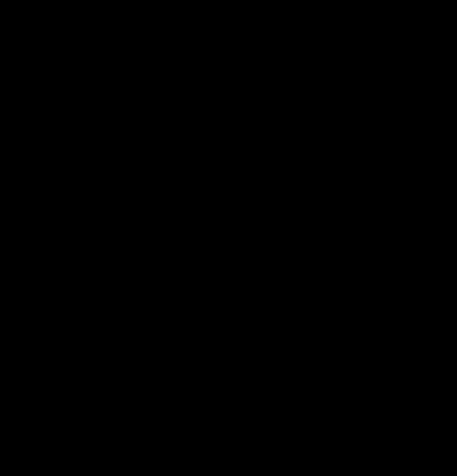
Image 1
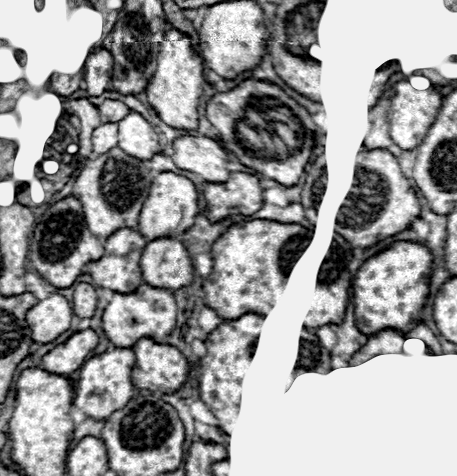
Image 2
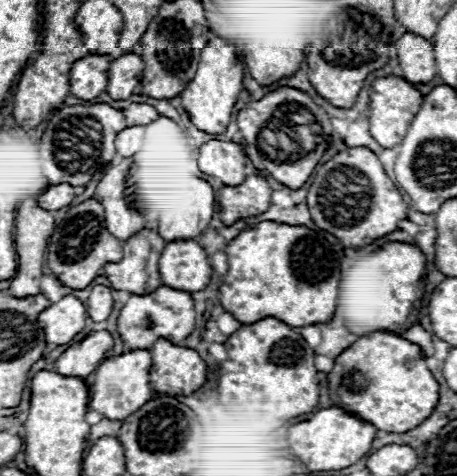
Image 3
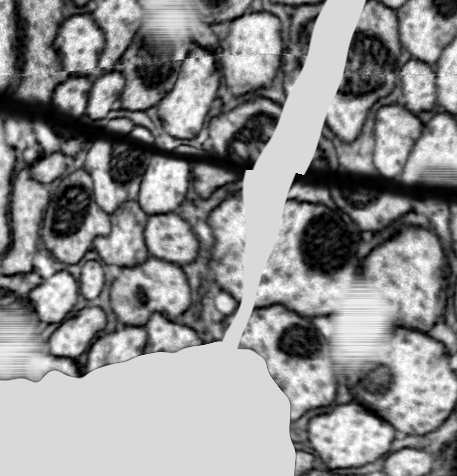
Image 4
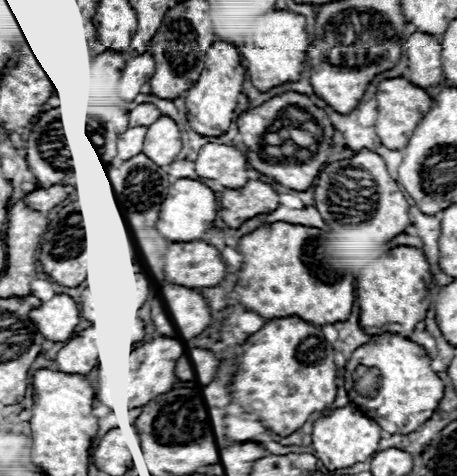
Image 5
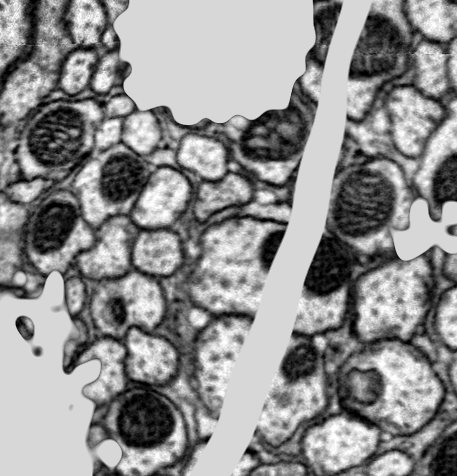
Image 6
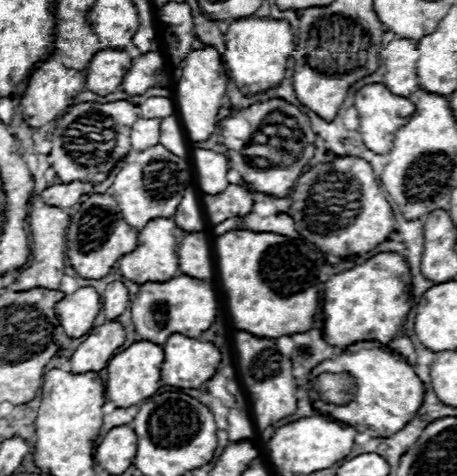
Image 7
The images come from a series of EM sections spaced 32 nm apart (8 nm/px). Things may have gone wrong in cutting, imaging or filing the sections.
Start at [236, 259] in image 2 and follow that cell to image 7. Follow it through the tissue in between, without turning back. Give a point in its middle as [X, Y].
[261, 283]

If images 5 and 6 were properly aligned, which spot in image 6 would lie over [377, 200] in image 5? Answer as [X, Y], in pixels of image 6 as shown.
[390, 205]

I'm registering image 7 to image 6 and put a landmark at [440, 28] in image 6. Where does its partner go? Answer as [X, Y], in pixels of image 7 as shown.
[411, 25]

